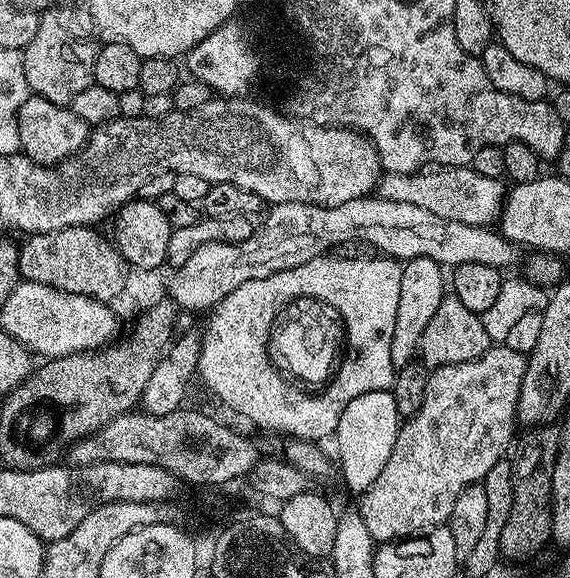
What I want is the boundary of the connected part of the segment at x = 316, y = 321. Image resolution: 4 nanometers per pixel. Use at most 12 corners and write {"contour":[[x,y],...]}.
{"contour":[[291,299],[268,354],[299,384],[335,370],[344,324],[319,299]]}

